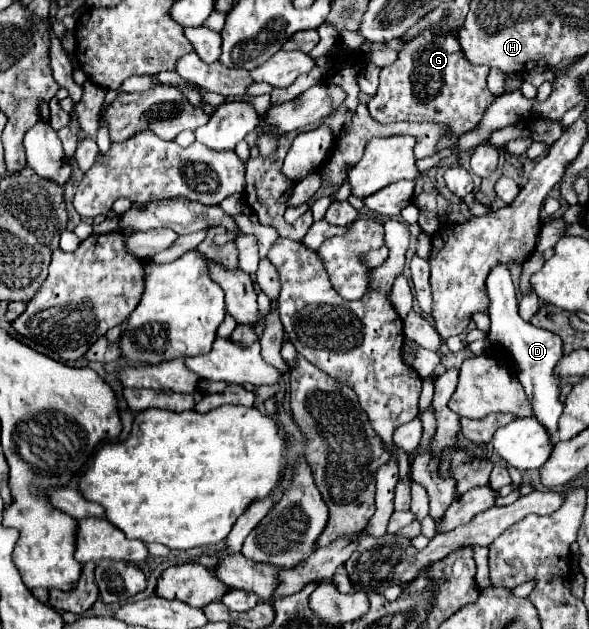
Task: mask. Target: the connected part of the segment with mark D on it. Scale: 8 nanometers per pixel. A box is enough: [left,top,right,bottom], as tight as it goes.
[487,266,563,442]

